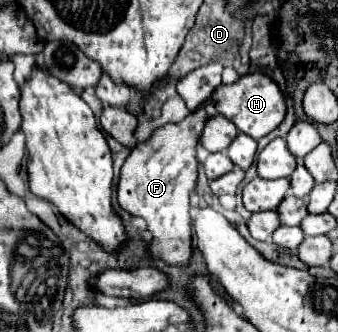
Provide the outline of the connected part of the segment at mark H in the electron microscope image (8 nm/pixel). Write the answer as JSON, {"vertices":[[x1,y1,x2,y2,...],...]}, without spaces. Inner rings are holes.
{"vertices":[[261,72,245,74,237,82,217,88,217,92,213,92,211,100,219,114,223,114,227,120,231,120,241,132,245,132,253,140,259,140,259,138,267,136,269,132,273,132,287,114,285,94,269,76,265,76]]}

